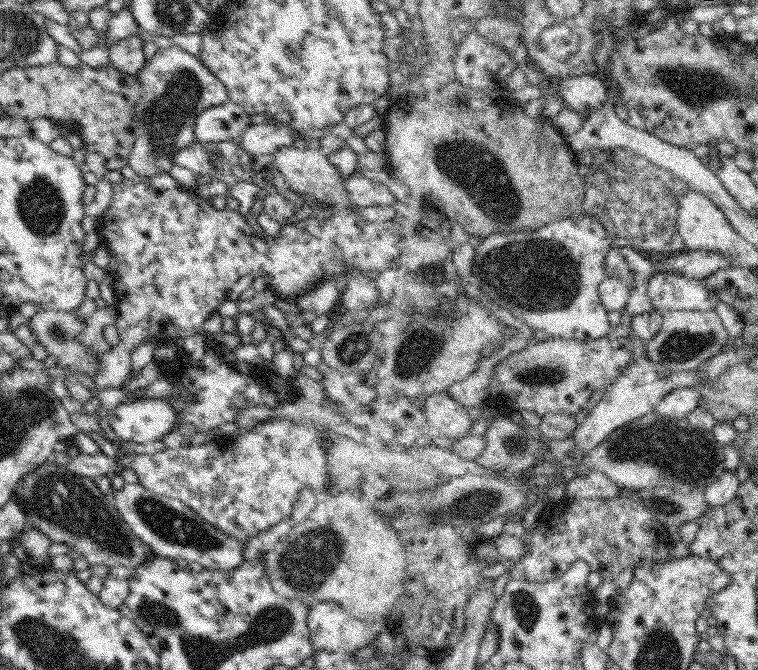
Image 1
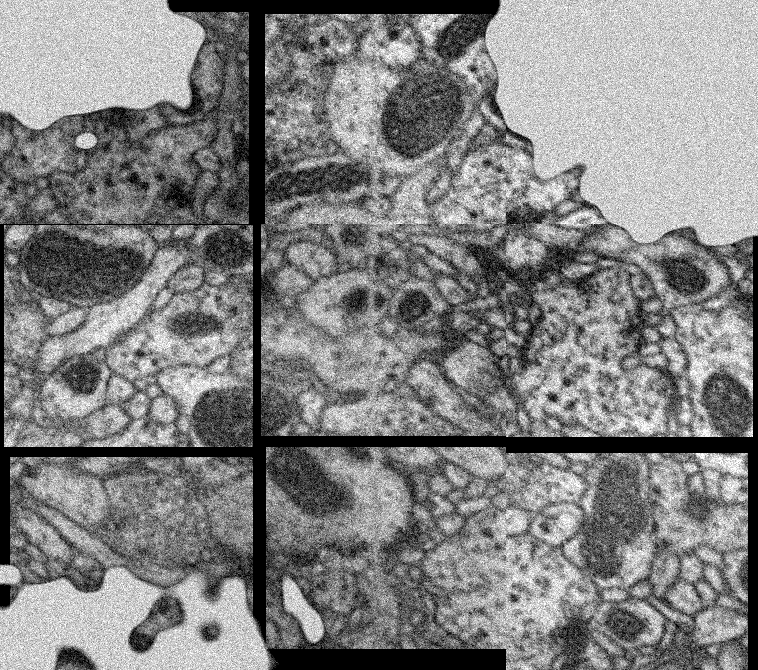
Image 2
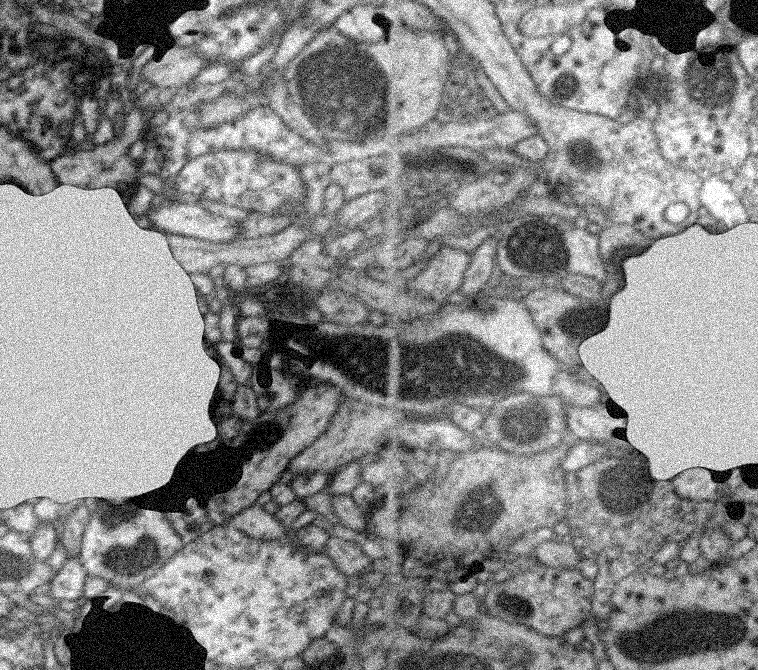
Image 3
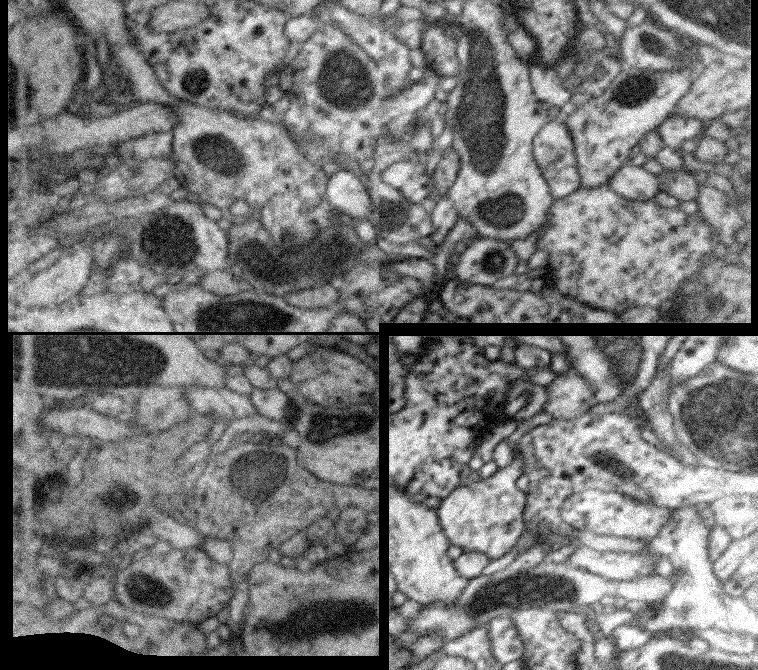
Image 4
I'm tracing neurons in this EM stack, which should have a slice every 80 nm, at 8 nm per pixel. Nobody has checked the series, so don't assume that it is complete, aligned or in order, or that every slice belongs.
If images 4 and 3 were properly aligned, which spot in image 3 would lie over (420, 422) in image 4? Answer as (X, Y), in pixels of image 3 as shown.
(32, 86)

